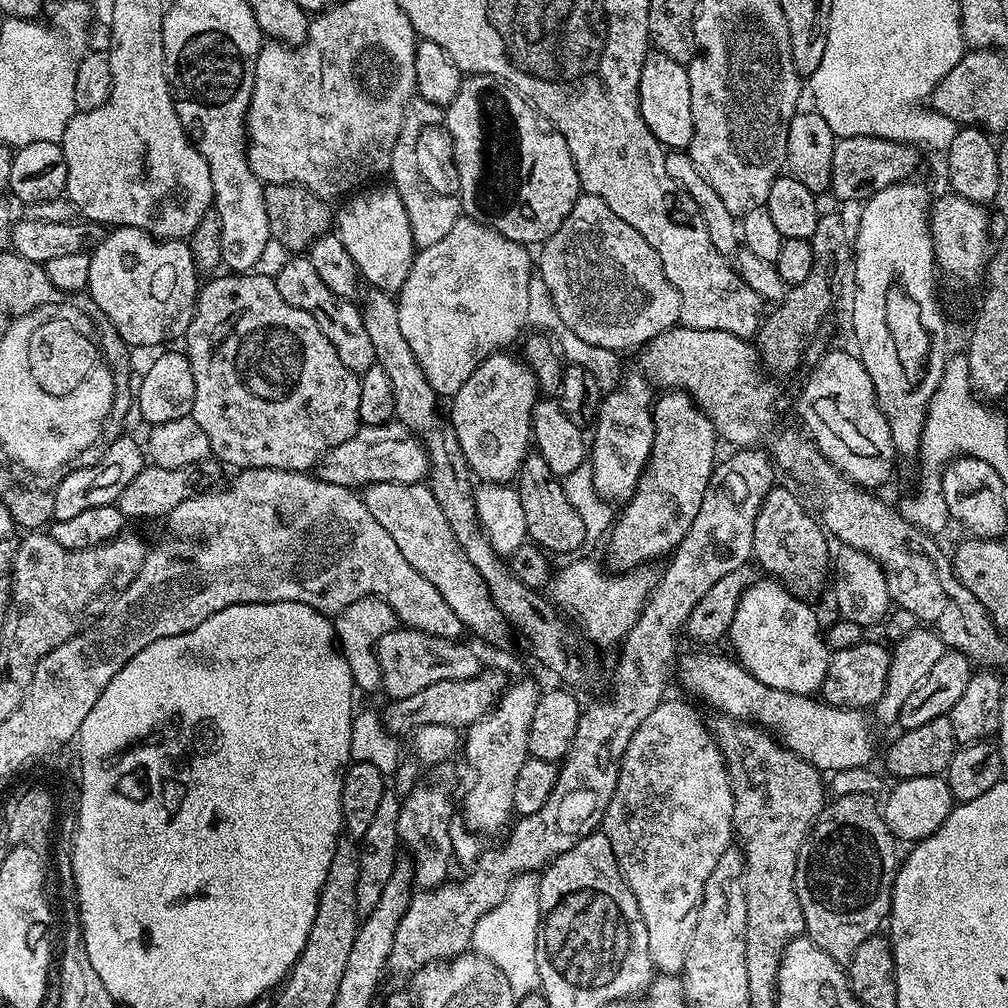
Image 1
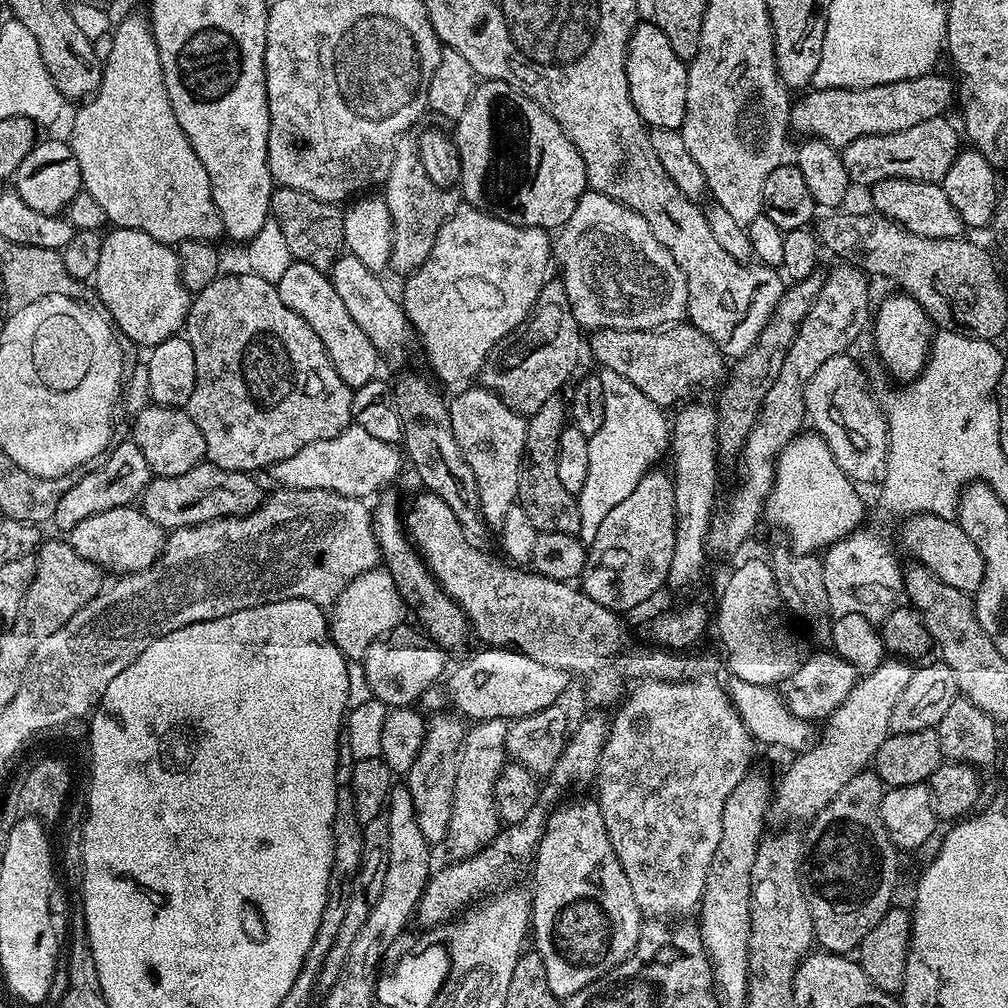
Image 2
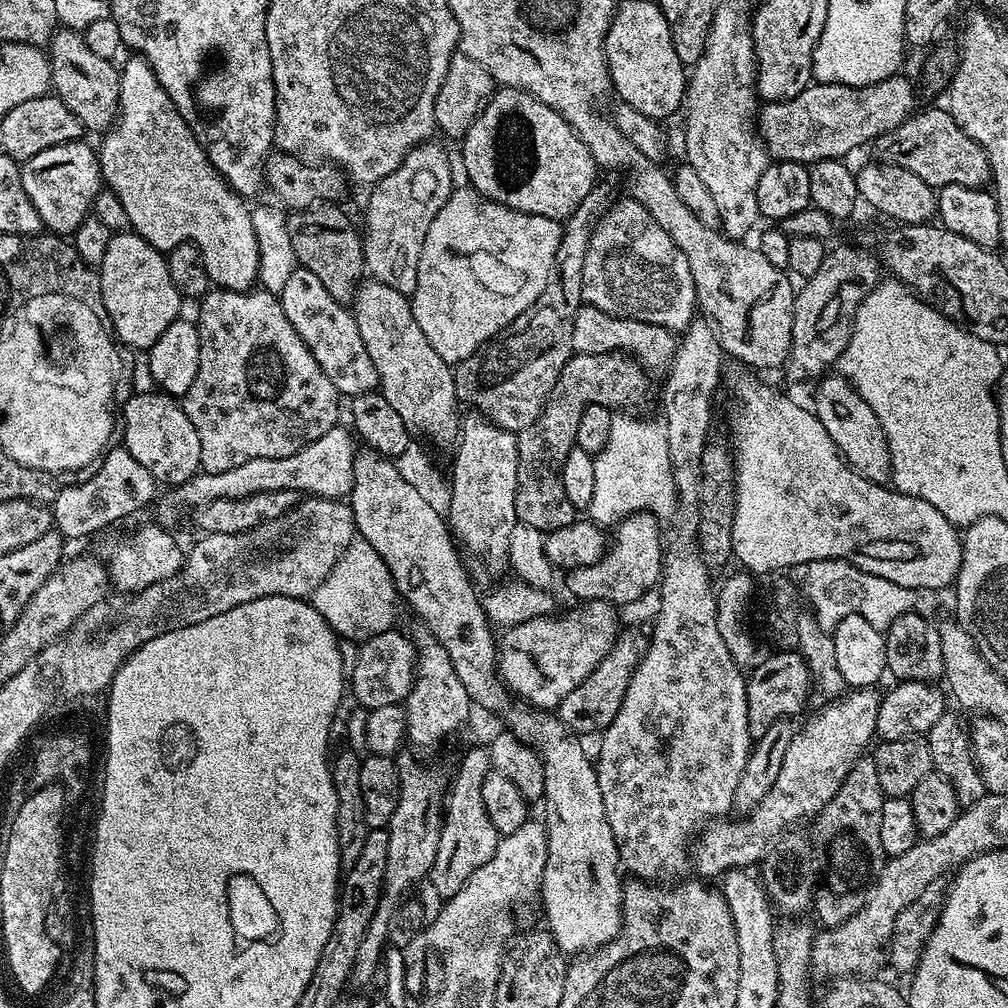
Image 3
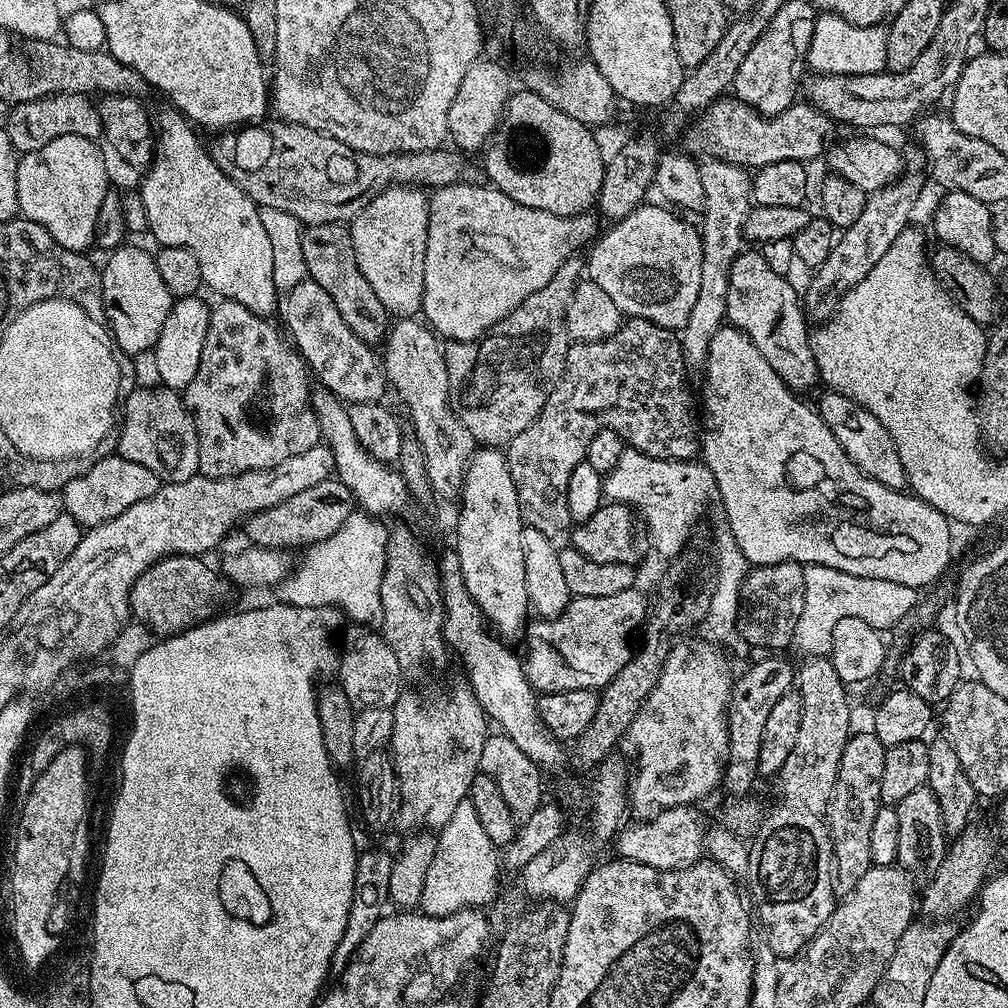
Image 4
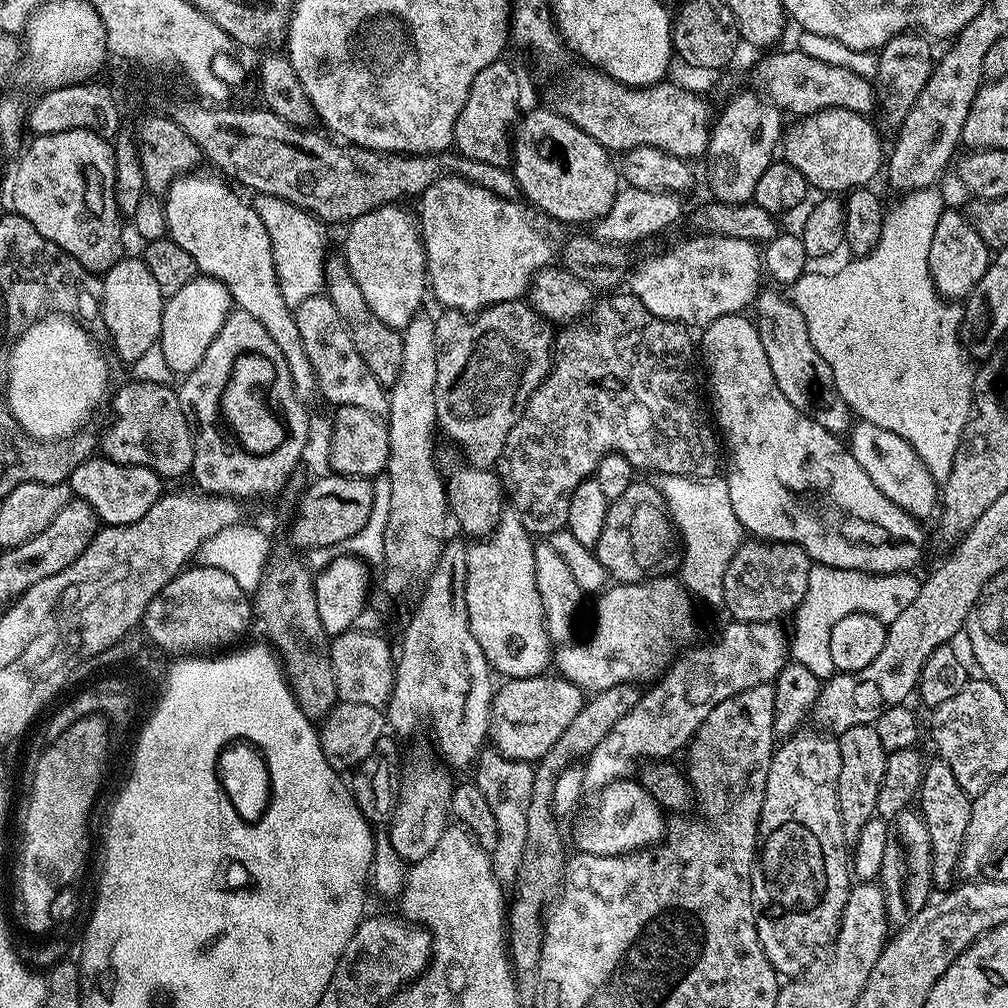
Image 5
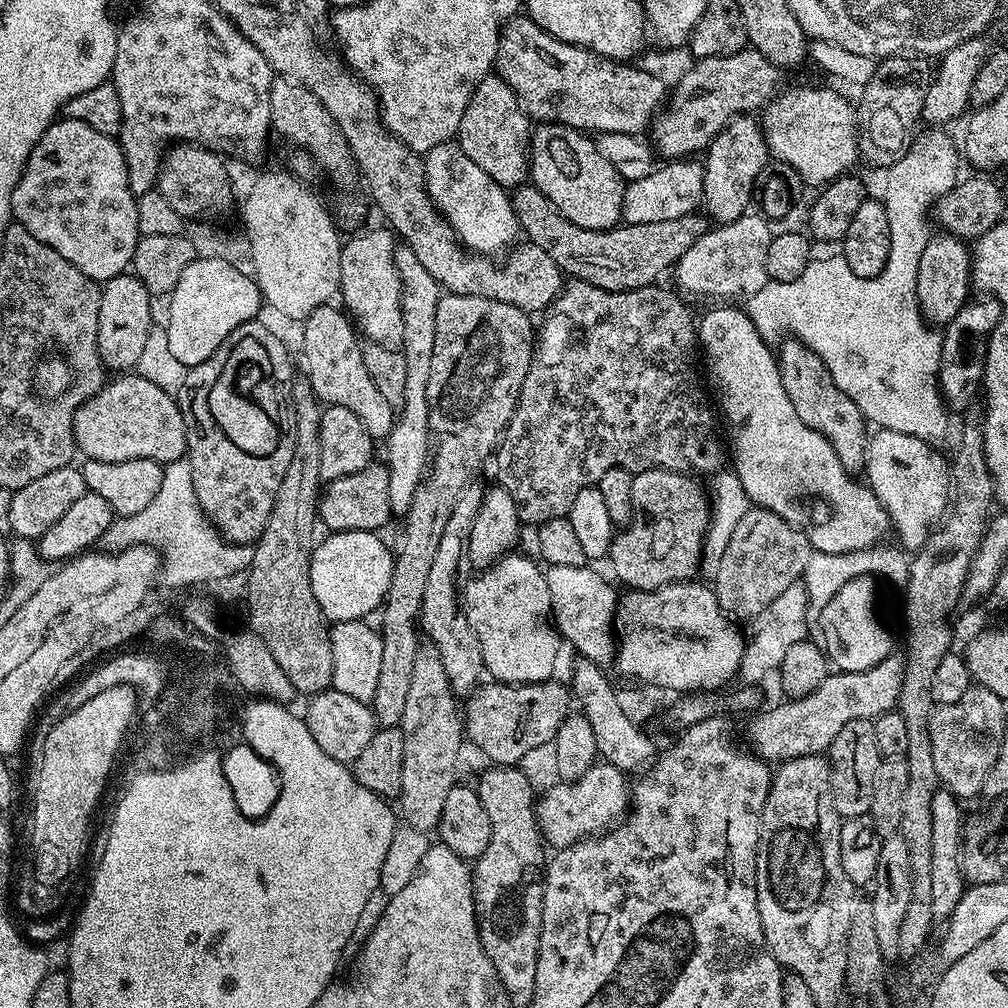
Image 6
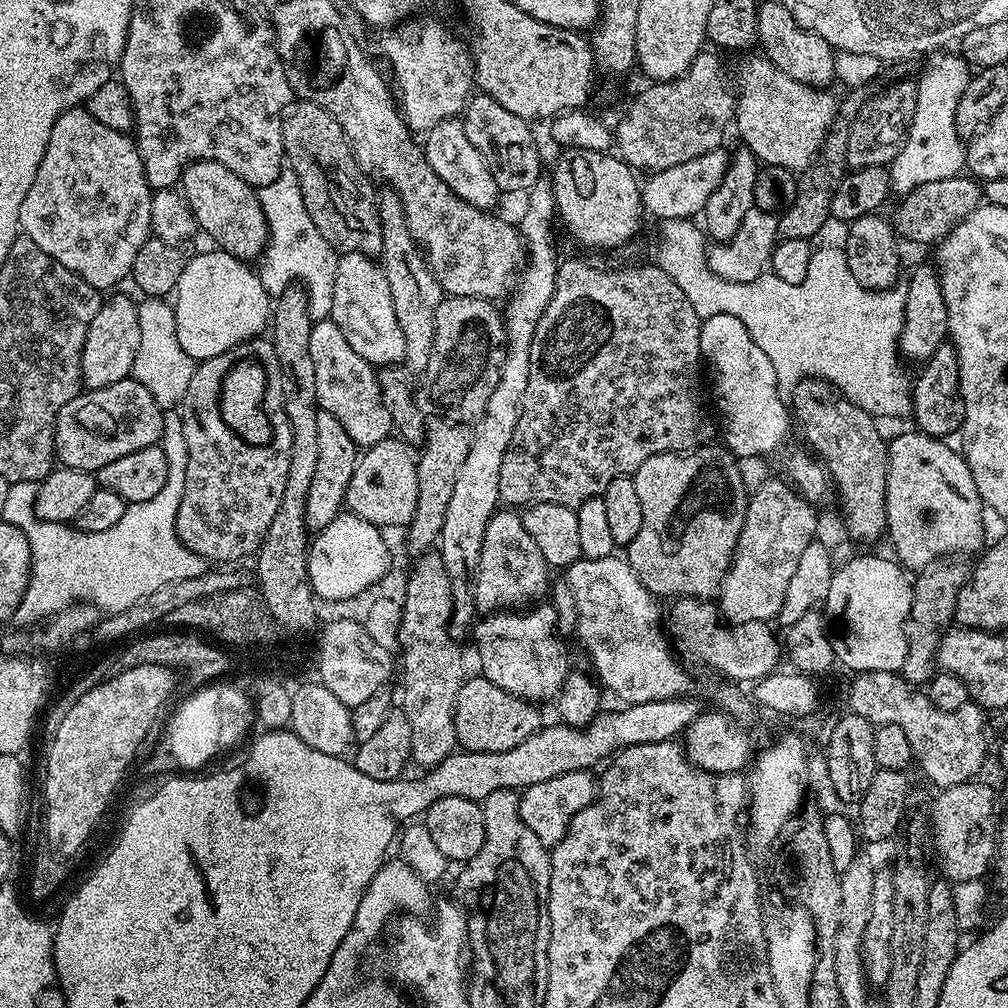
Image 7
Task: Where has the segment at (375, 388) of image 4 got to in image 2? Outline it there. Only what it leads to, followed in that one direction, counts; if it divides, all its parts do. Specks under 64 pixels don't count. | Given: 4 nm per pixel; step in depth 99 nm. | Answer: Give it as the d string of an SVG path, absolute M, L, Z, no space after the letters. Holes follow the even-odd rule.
M293 260L286 269L280 281L275 283L278 298L298 314L318 334L324 347L324 353L330 358L334 370L338 370L338 378L346 382L346 386L353 390L366 386L366 382L377 379L376 367L382 360L381 353L376 351L374 342L366 338L366 333L358 327L358 322L350 318L342 298L338 298L338 290L334 290L331 279L325 273L319 272L312 264L301 260Z

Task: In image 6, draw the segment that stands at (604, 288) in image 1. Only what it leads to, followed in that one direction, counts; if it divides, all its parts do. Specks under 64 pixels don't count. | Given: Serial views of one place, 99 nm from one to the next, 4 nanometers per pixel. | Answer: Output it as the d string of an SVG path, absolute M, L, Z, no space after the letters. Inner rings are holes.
M745 214L729 224L709 227L708 232L702 234L702 238L698 238L698 242L694 242L694 246L690 246L690 250L686 250L686 254L682 254L682 258L677 262L674 269L677 284L675 287L681 293L689 292L692 296L713 296L716 299L713 301L716 302L736 302L739 301L736 300L739 296L747 298L758 294L758 290L762 290L762 286L769 282L766 274L766 254L770 251L773 235L773 225L759 214Z

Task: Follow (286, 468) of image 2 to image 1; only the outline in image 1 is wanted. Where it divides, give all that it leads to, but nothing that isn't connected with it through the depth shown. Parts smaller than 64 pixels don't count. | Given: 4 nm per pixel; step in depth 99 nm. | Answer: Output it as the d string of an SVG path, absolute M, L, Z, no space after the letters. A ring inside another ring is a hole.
M399 422L386 424L366 424L361 426L354 434L354 438L346 438L342 446L334 446L329 452L325 452L320 458L318 475L326 482L334 482L334 486L342 486L353 490L363 489L369 484L418 484L427 477L428 454L423 444L410 429Z

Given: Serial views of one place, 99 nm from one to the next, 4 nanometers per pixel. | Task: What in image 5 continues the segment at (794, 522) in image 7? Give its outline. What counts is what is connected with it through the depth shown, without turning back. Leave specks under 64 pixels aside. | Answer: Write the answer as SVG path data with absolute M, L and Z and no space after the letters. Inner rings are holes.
M745 539L726 568L723 607L728 607L732 615L729 617L736 622L779 621L780 616L795 613L802 602L806 586L812 582L810 570L813 563L808 552L796 544Z

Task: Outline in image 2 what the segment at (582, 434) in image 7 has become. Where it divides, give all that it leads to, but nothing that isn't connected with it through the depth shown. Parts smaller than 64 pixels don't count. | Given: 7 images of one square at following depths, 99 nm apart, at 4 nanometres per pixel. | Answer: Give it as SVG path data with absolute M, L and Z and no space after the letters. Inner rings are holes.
M559 395L551 396L533 416L527 417L528 433L524 450L526 458L520 463L518 474L518 507L526 510L526 518L534 522L537 532L557 532L577 535L579 530L579 502L577 497L558 478L558 442L566 426L566 404Z

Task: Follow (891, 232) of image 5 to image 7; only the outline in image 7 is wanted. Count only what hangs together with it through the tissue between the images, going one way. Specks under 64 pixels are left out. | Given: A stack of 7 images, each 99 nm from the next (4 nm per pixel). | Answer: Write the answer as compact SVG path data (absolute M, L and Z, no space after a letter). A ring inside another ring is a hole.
M963 55L943 56L939 57L941 60L916 84L916 109L908 131L908 140L902 146L898 158L894 158L890 165L892 187L900 194L912 192L918 186L926 182L934 182L938 178L959 176L966 168L966 144L961 140L956 129L956 111L958 98L962 98L962 90L966 90L970 79L970 65ZM691 219L665 220L660 227L658 267L686 294L701 321L714 314L734 314L750 330L750 338L766 350L781 389L792 390L800 380L819 378L873 418L905 416L912 411L913 381L904 373L900 331L906 310L903 286L872 292L850 274L843 247L817 247L810 270L800 284L765 274L753 284L731 284L708 269L706 236Z

